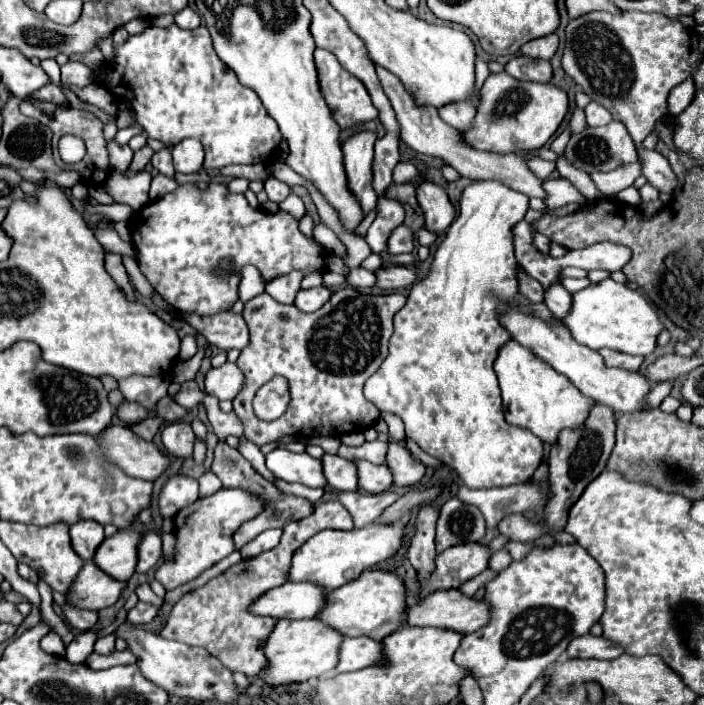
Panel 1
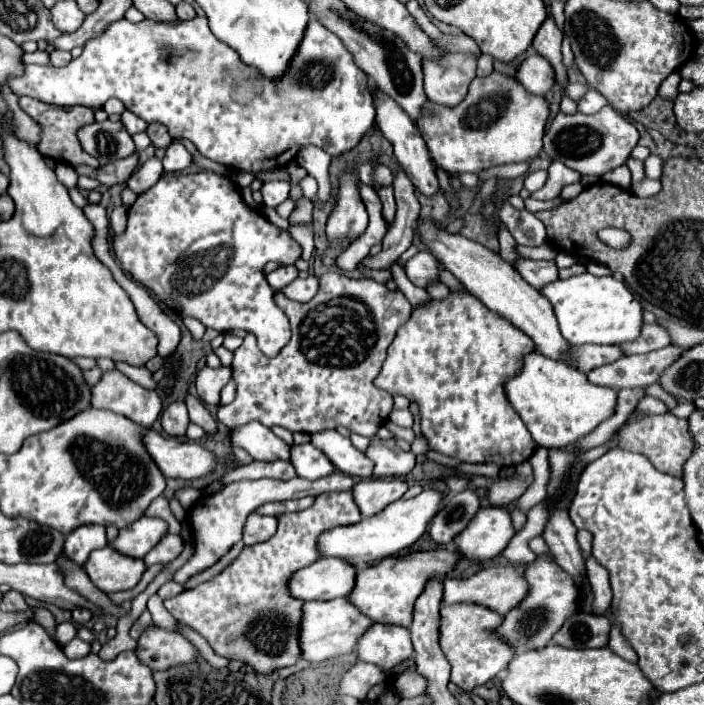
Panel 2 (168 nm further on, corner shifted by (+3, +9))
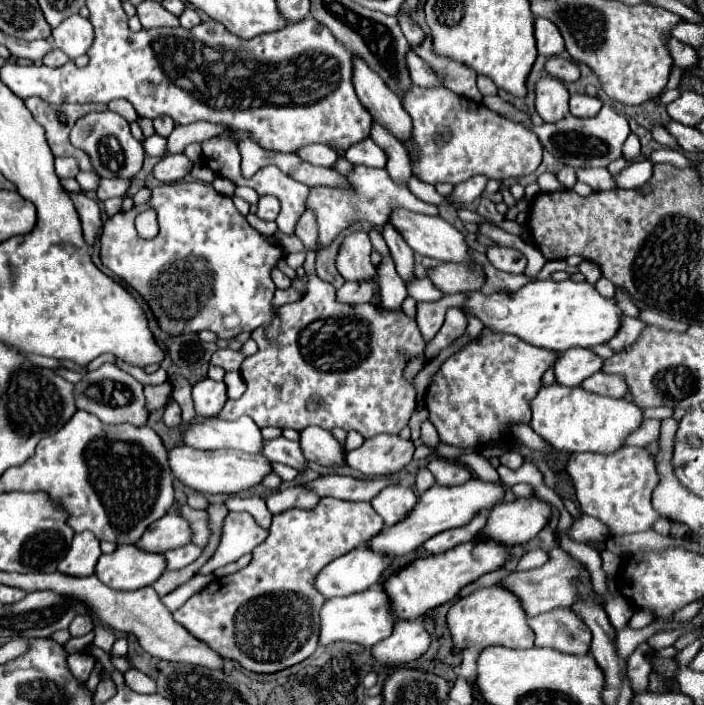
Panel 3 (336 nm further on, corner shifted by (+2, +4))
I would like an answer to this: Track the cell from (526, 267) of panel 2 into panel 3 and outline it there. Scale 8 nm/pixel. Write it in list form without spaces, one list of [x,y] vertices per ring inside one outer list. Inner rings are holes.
[[[495,246],[495,248],[489,248],[487,250],[487,260],[497,268],[497,270],[503,270],[503,272],[509,272],[509,274],[523,274],[525,270],[525,256],[513,248],[505,248],[505,246]]]

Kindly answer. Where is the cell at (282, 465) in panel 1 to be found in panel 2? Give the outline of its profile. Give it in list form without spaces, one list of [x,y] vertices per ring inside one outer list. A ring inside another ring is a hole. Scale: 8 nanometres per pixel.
[[[250,421],[246,425],[238,425],[232,431],[228,431],[228,443],[232,447],[242,447],[256,461],[290,459],[290,453],[288,453],[290,447],[258,421]]]

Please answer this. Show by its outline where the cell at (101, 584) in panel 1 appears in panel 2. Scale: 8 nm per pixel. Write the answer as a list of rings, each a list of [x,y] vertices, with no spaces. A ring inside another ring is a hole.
[[[106,545],[104,549],[90,553],[84,571],[100,591],[116,593],[132,589],[146,571],[146,563],[142,559],[122,555],[114,547]]]

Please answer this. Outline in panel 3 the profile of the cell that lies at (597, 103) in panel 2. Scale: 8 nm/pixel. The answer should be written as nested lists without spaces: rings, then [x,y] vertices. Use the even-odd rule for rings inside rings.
[[[575,94],[569,98],[571,114],[577,118],[591,118],[601,110],[601,106],[603,106],[603,102],[599,98],[593,98],[587,94]]]

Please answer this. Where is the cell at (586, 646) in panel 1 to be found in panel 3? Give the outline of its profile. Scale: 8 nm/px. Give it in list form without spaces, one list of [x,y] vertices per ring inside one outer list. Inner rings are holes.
[[[559,608],[529,620],[535,632],[535,646],[549,646],[567,654],[587,654],[591,630],[571,608]]]

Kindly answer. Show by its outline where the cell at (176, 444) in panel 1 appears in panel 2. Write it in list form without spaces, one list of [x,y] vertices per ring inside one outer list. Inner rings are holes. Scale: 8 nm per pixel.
[[[174,401],[174,403],[170,403],[170,405],[162,411],[160,421],[162,421],[162,427],[164,427],[164,431],[166,431],[168,435],[174,435],[174,437],[184,435],[184,433],[186,433],[186,427],[188,427],[188,423],[190,423],[184,401]]]

